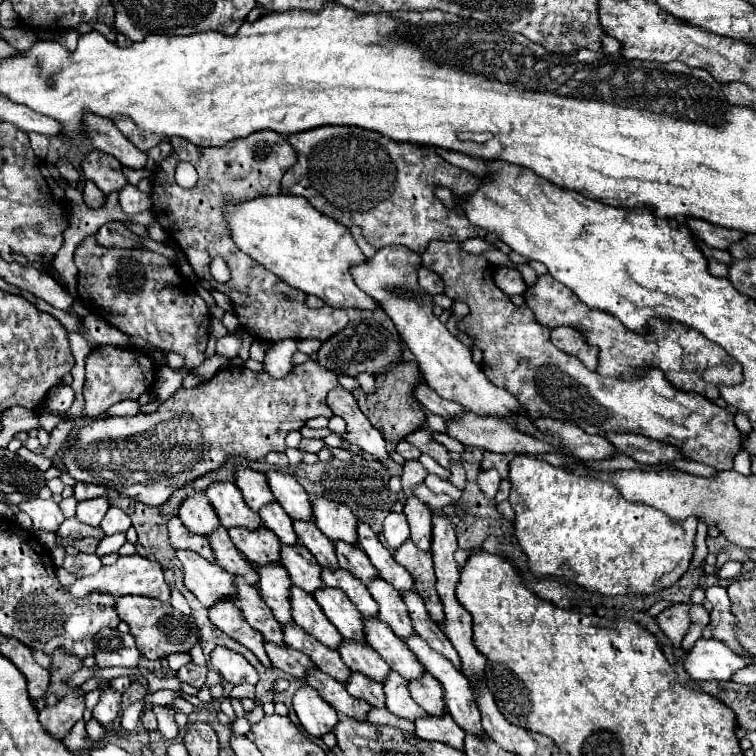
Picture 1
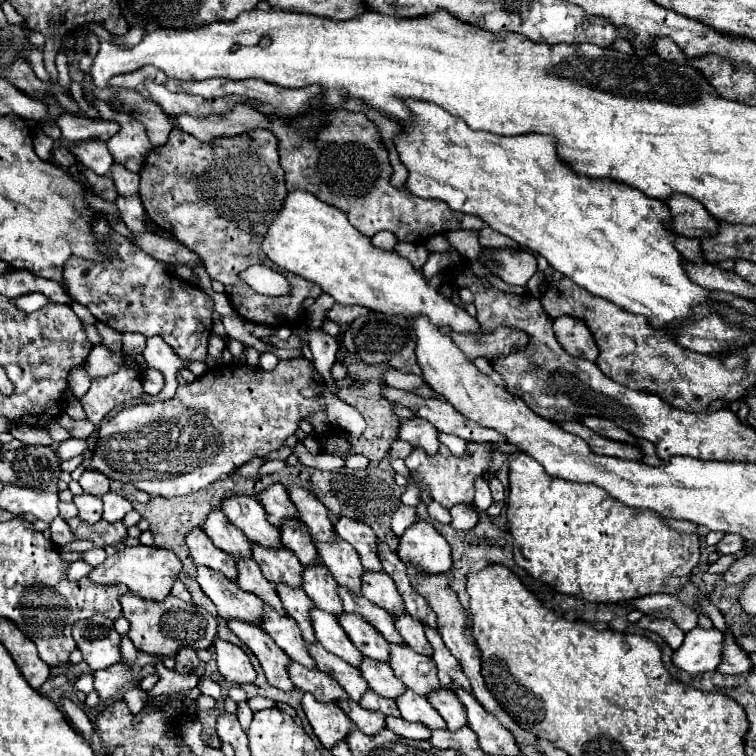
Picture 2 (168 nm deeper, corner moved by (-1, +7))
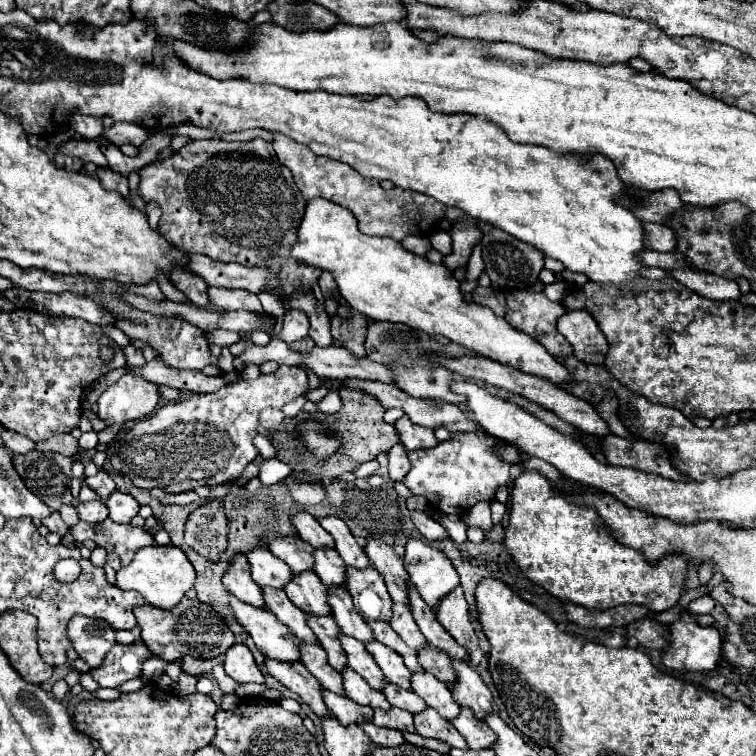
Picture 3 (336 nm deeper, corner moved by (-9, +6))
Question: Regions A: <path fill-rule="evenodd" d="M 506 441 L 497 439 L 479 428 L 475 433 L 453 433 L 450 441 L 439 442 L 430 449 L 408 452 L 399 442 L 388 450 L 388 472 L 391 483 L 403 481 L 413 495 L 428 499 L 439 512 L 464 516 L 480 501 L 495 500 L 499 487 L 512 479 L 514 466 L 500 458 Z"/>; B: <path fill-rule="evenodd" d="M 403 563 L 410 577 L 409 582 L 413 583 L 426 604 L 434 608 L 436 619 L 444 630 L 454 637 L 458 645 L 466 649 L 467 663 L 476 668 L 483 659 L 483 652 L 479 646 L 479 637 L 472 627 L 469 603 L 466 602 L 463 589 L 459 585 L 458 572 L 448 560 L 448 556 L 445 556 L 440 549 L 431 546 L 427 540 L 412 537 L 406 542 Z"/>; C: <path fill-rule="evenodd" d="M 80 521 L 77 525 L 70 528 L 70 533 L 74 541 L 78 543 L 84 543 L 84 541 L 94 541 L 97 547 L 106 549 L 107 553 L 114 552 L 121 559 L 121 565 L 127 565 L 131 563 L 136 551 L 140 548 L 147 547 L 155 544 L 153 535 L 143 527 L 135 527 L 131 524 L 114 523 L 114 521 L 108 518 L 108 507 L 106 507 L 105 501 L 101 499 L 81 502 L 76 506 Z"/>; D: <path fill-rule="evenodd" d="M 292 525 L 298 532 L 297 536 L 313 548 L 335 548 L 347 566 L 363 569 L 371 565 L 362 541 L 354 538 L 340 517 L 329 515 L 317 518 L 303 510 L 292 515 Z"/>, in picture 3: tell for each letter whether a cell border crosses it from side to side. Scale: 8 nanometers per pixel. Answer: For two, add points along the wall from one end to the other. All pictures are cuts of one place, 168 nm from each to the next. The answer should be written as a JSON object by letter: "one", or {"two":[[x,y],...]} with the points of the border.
{"A":{"two":[[409,452],[407,456],[410,468],[403,477],[403,480]]},"B":{"two":[[458,583],[445,595],[434,608]]},"C":{"two":[[107,518],[95,523],[80,520]]},"D":{"two":[[317,518],[317,522],[332,537],[335,547]]}}

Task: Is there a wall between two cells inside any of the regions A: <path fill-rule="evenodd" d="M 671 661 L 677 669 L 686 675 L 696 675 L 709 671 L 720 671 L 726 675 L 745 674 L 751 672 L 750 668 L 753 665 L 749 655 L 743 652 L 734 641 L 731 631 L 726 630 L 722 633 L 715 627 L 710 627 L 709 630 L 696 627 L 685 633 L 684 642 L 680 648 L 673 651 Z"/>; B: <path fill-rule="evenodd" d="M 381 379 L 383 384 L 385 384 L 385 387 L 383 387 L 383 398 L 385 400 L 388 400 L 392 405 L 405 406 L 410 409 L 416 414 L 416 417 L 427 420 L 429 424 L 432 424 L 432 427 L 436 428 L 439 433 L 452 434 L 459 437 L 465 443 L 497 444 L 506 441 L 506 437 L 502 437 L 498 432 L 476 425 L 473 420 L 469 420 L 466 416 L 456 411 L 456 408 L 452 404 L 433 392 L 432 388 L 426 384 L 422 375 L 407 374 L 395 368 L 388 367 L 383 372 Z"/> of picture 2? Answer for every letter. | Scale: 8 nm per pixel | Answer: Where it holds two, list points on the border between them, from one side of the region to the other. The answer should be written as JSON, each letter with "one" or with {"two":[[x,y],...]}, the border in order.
{"A":{"two":[[723,633],[720,661],[717,670]]},"B":{"two":[[385,386],[388,385],[397,389],[412,391],[423,396],[437,396]]}}

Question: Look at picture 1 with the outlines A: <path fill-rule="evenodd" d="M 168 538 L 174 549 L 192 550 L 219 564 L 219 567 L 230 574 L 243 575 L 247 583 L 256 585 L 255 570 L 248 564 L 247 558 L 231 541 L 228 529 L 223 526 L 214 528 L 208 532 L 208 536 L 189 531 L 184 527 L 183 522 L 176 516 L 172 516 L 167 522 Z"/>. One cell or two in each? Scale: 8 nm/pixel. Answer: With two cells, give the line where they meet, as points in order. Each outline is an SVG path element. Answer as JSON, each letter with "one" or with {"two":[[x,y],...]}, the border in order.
{"A":{"two":[[208,536],[207,542],[210,545],[214,561]]}}

